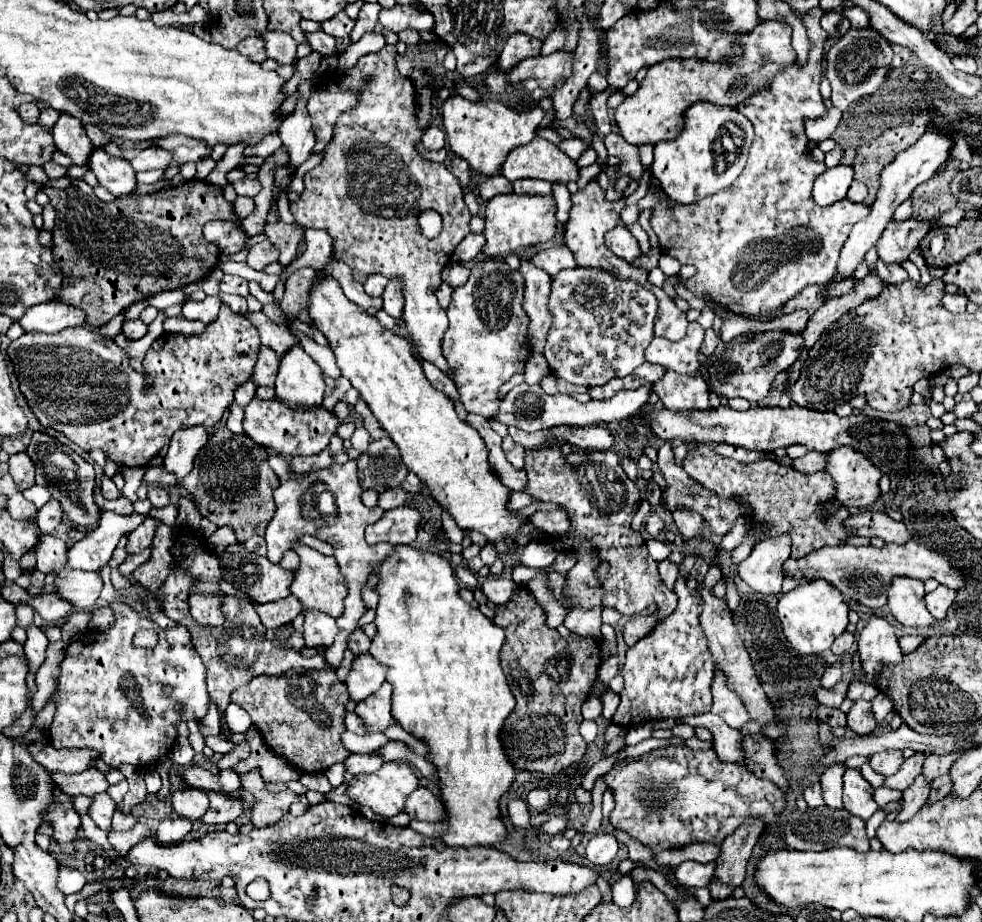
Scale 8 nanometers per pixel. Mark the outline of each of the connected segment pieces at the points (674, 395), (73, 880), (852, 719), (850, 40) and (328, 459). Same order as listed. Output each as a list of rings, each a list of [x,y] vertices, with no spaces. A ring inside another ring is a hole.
[[[668,370],[654,390],[668,410],[712,410],[706,386],[708,384],[702,378],[680,376],[678,372]]]
[[[58,866],[58,890],[60,892],[64,892],[64,894],[80,892],[86,882],[88,882],[88,878],[84,878],[84,874],[80,870],[68,868],[68,866]]]
[[[856,700],[848,712],[848,728],[856,736],[872,736],[878,728],[878,720],[872,714],[872,704],[866,700]]]
[[[850,28],[840,36],[832,48],[826,52],[826,78],[832,86],[832,104],[840,110],[846,110],[850,104],[858,102],[862,96],[876,92],[888,78],[892,70],[892,44],[874,28]]]
[[[328,450],[320,452],[320,456],[294,456],[288,460],[290,464],[290,470],[298,476],[304,476],[304,474],[310,474],[310,472],[318,472],[318,470],[324,470],[324,468],[330,468],[332,466],[332,456]]]

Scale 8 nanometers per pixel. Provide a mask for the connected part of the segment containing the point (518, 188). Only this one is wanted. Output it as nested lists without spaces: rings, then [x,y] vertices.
[[[516,180],[514,184],[516,194],[530,194],[530,196],[550,196],[552,184],[544,180]]]

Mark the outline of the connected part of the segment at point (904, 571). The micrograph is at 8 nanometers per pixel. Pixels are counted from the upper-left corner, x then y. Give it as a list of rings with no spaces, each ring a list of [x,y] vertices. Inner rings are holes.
[[[910,540],[904,546],[892,546],[886,544],[884,548],[874,548],[874,546],[824,546],[816,552],[810,552],[808,556],[800,560],[786,560],[784,564],[784,574],[790,578],[824,578],[832,586],[836,586],[846,600],[856,600],[868,608],[880,608],[886,604],[888,596],[888,584],[892,576],[910,576],[918,580],[928,580],[934,578],[940,584],[946,584],[948,588],[962,588],[962,576],[958,570],[950,566],[948,560],[944,560],[938,552],[926,548],[924,544],[918,544]]]

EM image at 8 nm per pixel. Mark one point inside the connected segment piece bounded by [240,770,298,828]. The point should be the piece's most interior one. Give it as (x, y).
(270, 806)

